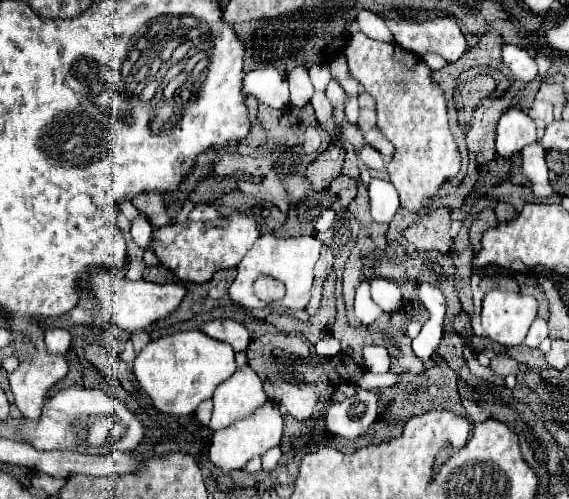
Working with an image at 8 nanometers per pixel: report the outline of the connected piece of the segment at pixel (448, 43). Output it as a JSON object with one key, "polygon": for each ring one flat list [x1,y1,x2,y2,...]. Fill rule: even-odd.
{"polygon":[[438,17,438,19,422,21,422,23,386,19,386,23,392,29,396,43,402,45,406,51,412,51,416,55,422,55,422,53,432,51,432,53,438,53,440,57,444,57,448,63,452,63,452,61,458,61,462,57,462,53,468,49,466,39,464,39,464,35,460,31,460,25,452,17]]}

